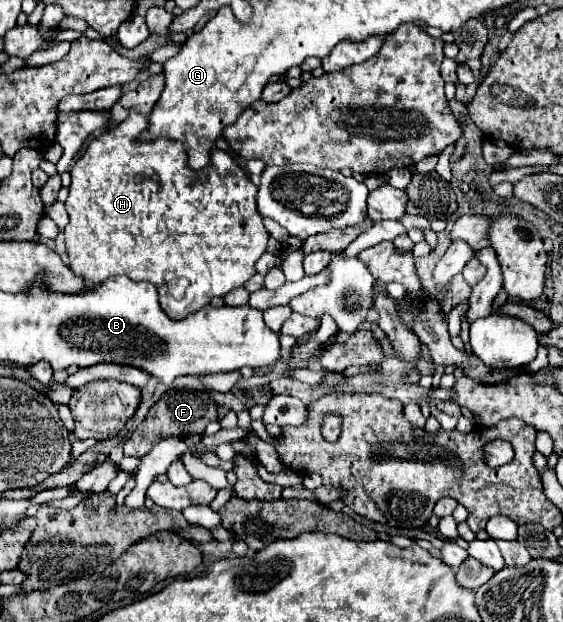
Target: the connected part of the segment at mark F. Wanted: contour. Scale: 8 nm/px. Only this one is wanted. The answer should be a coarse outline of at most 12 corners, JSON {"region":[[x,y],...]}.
{"region":[[169,389],[125,441],[143,457],[167,437],[203,433],[217,419],[207,393]]}

